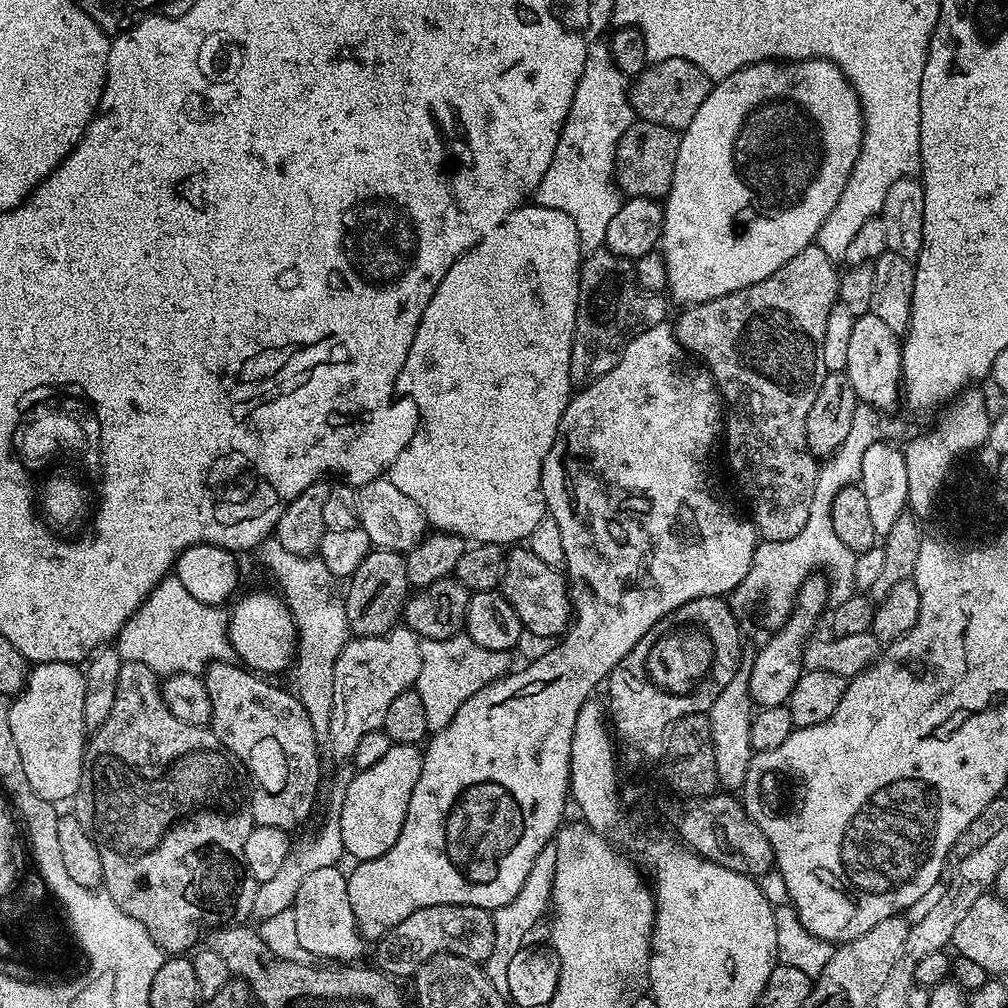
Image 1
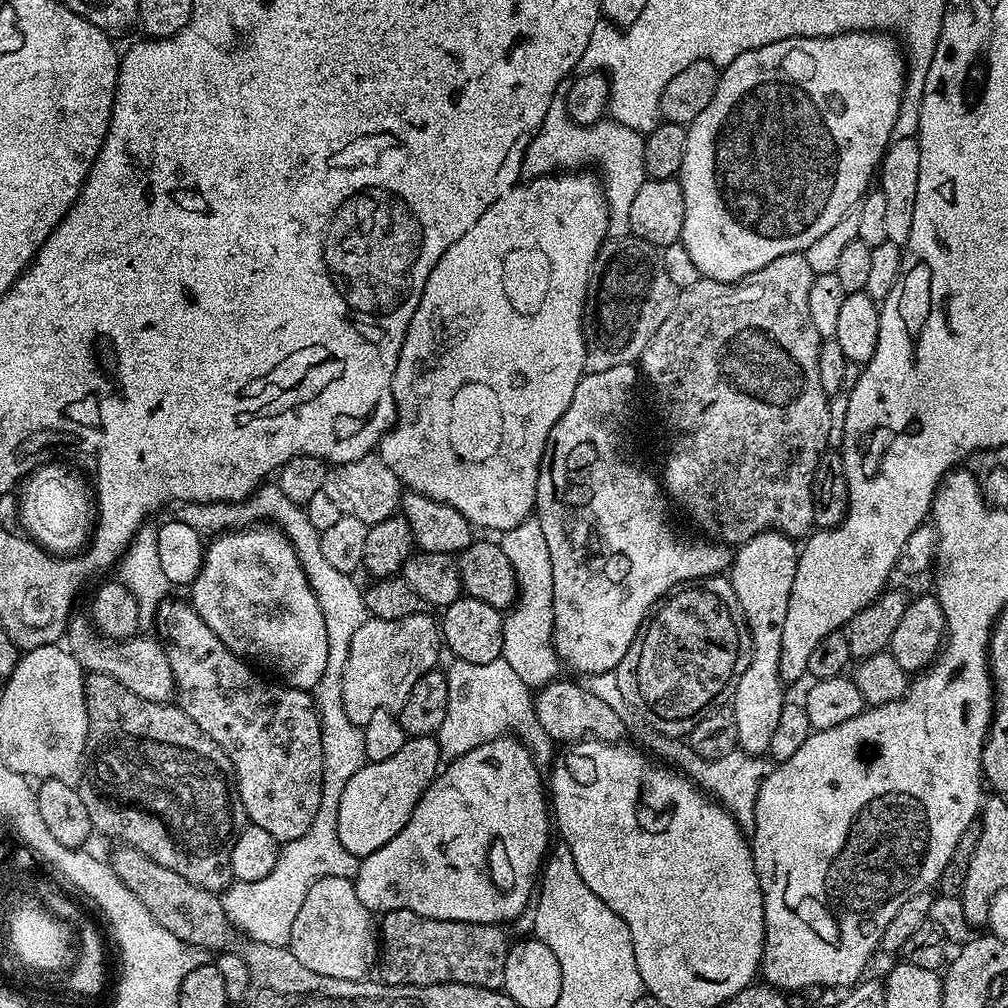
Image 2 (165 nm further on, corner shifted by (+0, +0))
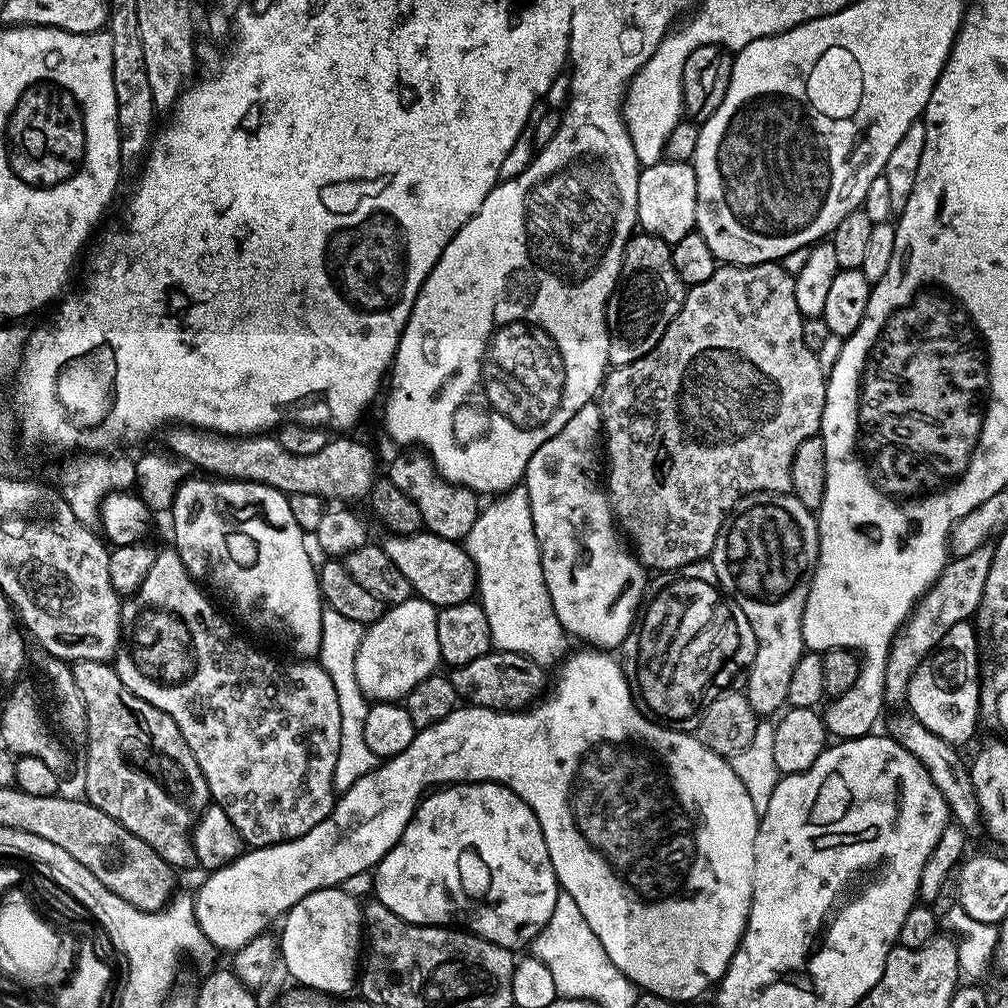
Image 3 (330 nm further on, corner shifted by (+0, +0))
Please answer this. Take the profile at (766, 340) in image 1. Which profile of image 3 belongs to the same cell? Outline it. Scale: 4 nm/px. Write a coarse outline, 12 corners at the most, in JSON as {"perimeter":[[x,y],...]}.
{"perimeter":[[718,266],[600,385],[645,569],[791,493],[828,385],[795,275]]}

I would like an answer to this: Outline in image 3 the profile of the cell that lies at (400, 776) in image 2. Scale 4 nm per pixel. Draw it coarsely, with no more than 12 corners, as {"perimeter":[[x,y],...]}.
{"perimeter":[[615,655],[458,706],[314,830],[211,869],[237,952],[371,873],[429,786],[499,782],[637,989],[719,985],[761,815]]}

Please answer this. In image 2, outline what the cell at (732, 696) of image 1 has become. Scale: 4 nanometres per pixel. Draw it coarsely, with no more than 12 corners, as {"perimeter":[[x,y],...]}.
{"perimeter":[[793,537],[735,549],[732,589],[752,635],[731,693],[739,751],[763,757],[786,703],[782,622]]}

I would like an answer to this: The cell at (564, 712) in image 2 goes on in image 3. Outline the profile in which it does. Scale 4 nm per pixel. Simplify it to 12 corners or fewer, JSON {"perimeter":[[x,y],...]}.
{"perimeter":[[493,650],[453,667],[469,705],[523,710],[545,695],[545,665]]}

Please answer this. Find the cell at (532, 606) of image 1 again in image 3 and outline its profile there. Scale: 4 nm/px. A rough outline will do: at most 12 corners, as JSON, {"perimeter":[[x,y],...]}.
{"perimeter":[[427,530],[385,537],[384,553],[439,610],[477,595],[463,543]]}

